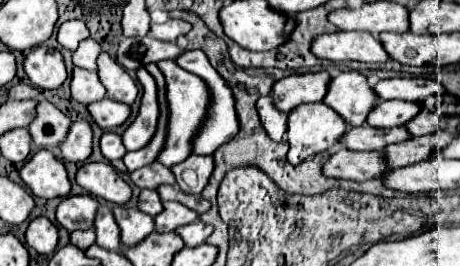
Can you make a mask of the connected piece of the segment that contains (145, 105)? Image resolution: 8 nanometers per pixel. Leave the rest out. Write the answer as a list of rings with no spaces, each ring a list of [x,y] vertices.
[[[145,68],[137,70],[137,78],[143,86],[143,98],[141,98],[141,108],[139,108],[135,122],[123,134],[123,144],[127,150],[145,148],[145,144],[149,144],[149,140],[155,136],[157,122],[159,122],[157,84]]]

